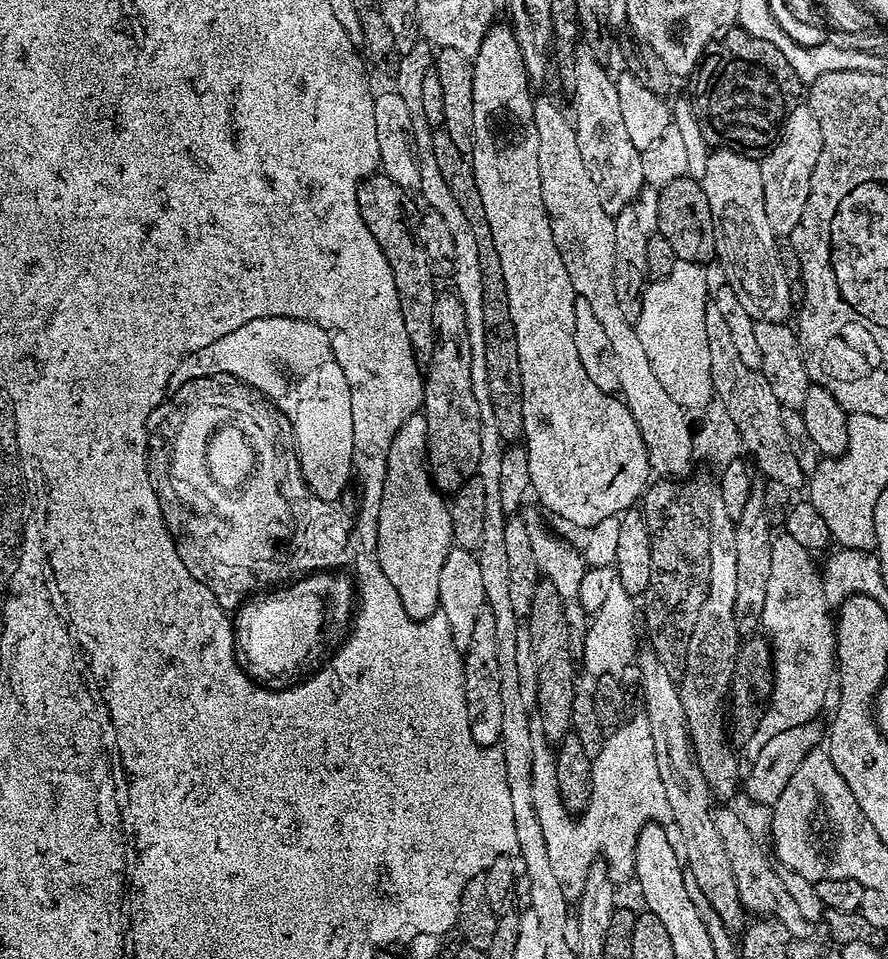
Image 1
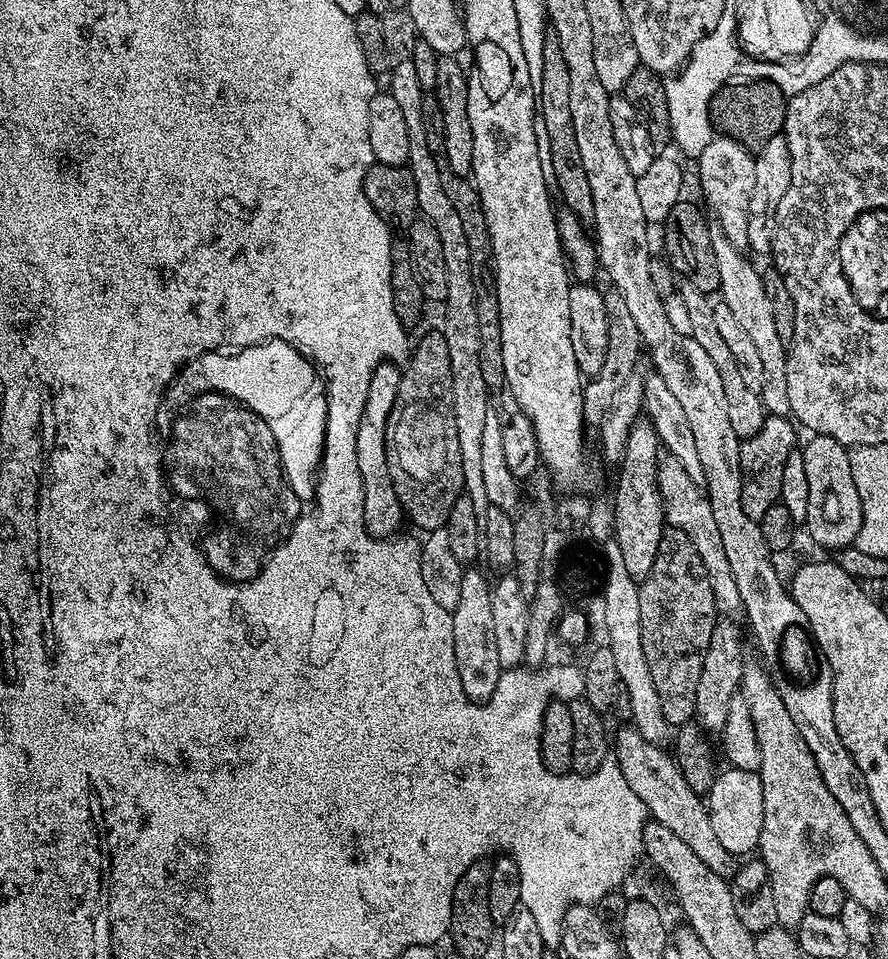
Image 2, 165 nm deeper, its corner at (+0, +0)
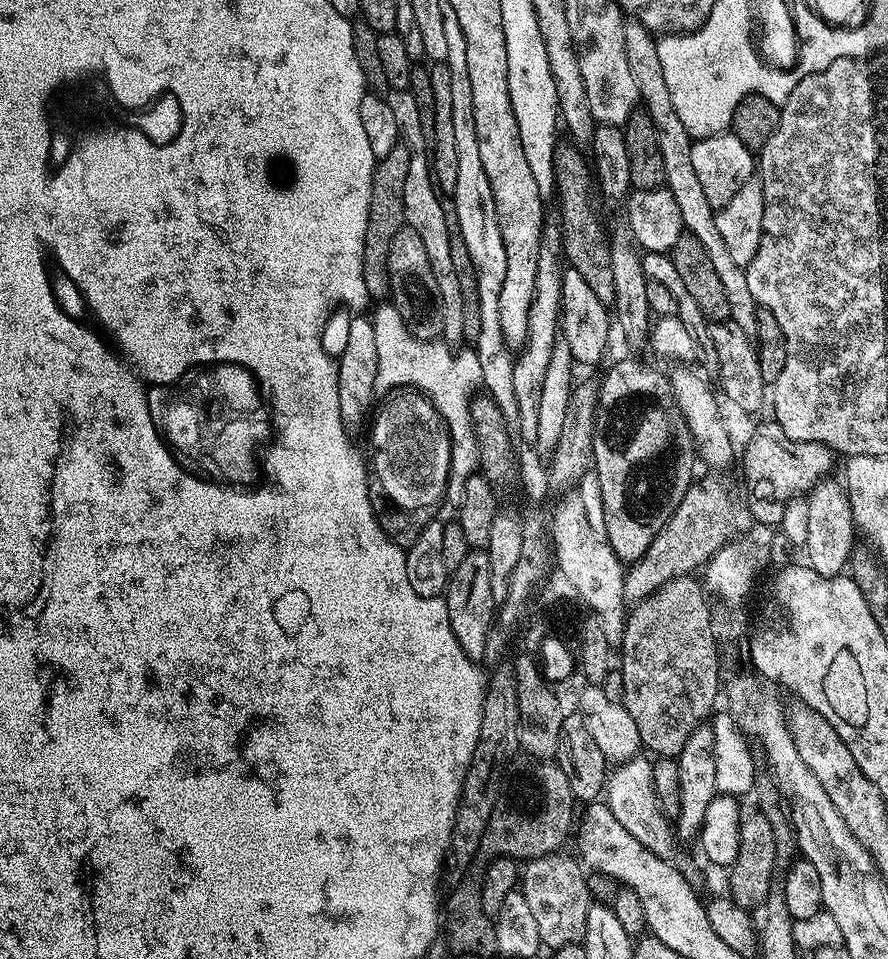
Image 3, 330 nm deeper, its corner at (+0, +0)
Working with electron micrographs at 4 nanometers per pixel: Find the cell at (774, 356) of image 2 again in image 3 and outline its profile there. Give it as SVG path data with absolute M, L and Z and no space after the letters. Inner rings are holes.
M629 19L624 26L626 34L626 58L630 61L630 74L634 74L634 82L638 82L640 87L640 104L650 114L650 118L654 118L654 130L658 134L658 147L662 149L662 166L664 167L664 184L670 190L670 194L674 194L674 200L678 202L678 210L682 210L682 222L685 229L697 236L702 242L702 246L706 246L706 254L710 254L710 262L714 262L714 270L718 270L718 278L722 282L722 287L726 289L726 299L730 301L730 319L738 326L742 326L742 330L747 336L755 337L756 333L756 314L758 305L754 294L750 294L750 285L746 282L746 274L742 266L738 266L738 262L734 262L734 258L730 258L729 251L726 250L726 242L722 242L722 234L718 232L716 225L717 209L710 206L709 200L706 198L706 190L702 190L701 183L698 182L698 173L694 170L694 161L691 160L693 138L686 130L686 126L682 126L682 115L676 112L677 97L673 96L671 90L666 87L666 78L662 75L662 62L658 58L657 37L646 26L642 26L636 20Z

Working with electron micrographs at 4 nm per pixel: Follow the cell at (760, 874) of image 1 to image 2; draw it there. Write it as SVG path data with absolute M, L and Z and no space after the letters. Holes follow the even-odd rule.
M627 726L614 736L614 759L616 765L626 774L626 782L630 782L630 790L642 798L644 807L648 809L651 819L657 824L666 826L666 830L678 834L714 874L730 878L738 867L737 857L732 856L718 842L714 835L714 826L708 817L708 805L702 799L701 793L690 790L686 778L682 778L680 767L675 759L663 751L661 745L652 744L646 738L642 738L640 731L635 726Z

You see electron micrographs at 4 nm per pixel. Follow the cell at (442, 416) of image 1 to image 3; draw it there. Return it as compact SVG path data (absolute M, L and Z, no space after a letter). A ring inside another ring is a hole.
M413 387L393 388L383 393L371 417L370 428L371 424L370 462L377 466L385 488L400 505L432 504L436 496L444 496L440 493L440 480L445 480L444 468L451 469L451 434L428 396Z

